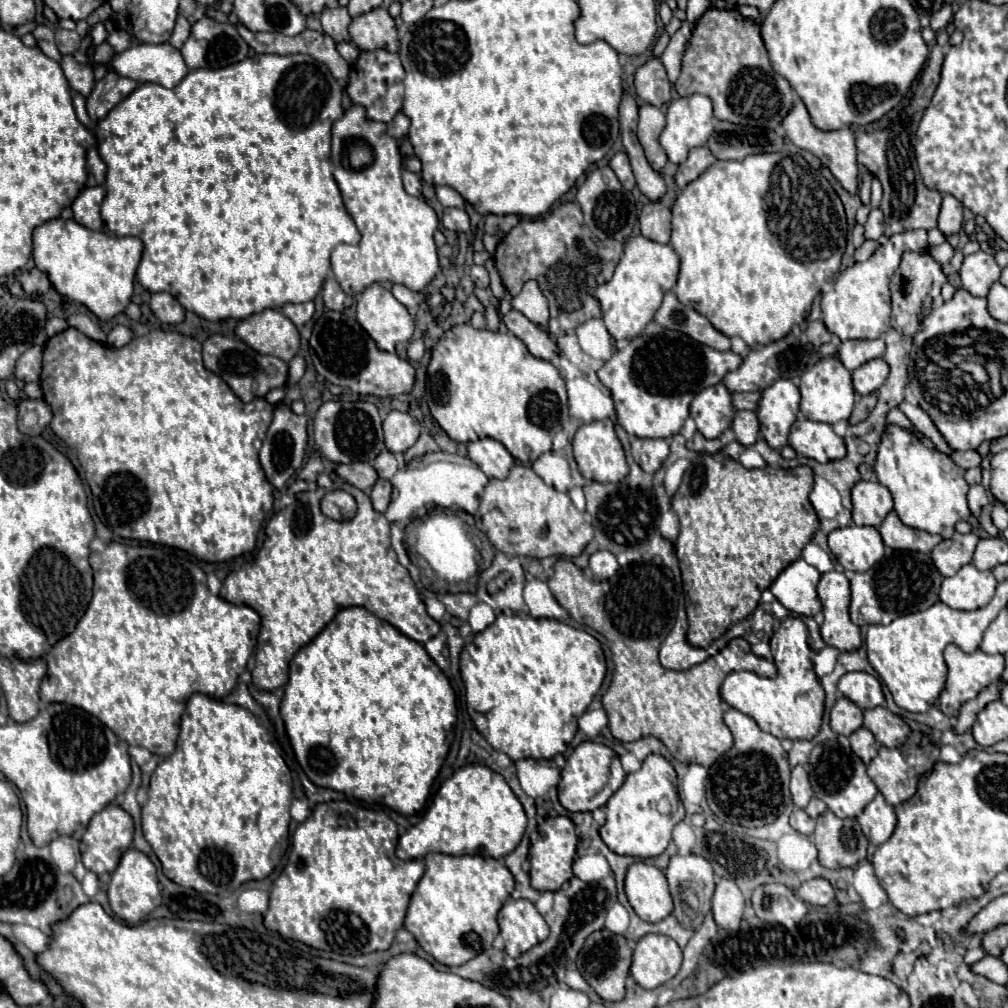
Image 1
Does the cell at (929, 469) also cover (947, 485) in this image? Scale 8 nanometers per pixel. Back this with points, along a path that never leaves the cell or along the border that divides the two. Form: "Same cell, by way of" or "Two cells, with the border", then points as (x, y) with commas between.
Same cell, by way of (936, 481)

